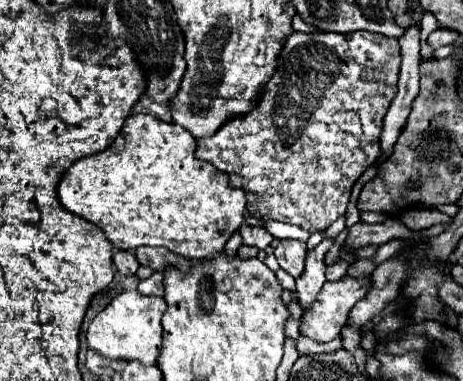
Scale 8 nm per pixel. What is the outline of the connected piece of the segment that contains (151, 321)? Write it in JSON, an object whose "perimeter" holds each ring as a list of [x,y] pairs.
{"perimeter":[[[125,291],[117,295],[89,325],[87,341],[89,347],[109,359],[123,361],[141,361],[143,365],[153,365],[159,357],[163,345],[163,327],[161,317],[167,309],[163,297],[147,297],[139,291]]]}

